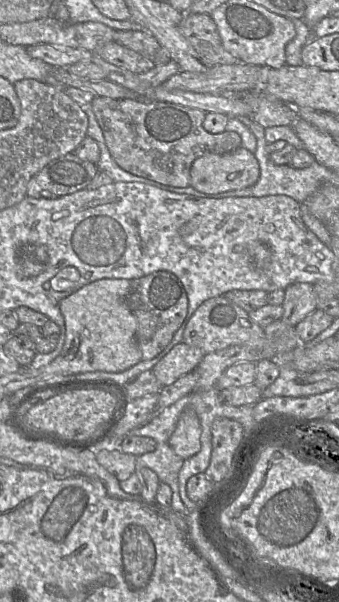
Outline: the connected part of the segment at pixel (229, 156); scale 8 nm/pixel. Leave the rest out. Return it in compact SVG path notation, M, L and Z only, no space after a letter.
M239 147L229 153L209 153L195 159L190 169L190 186L215 194L253 186L259 177L255 155Z

